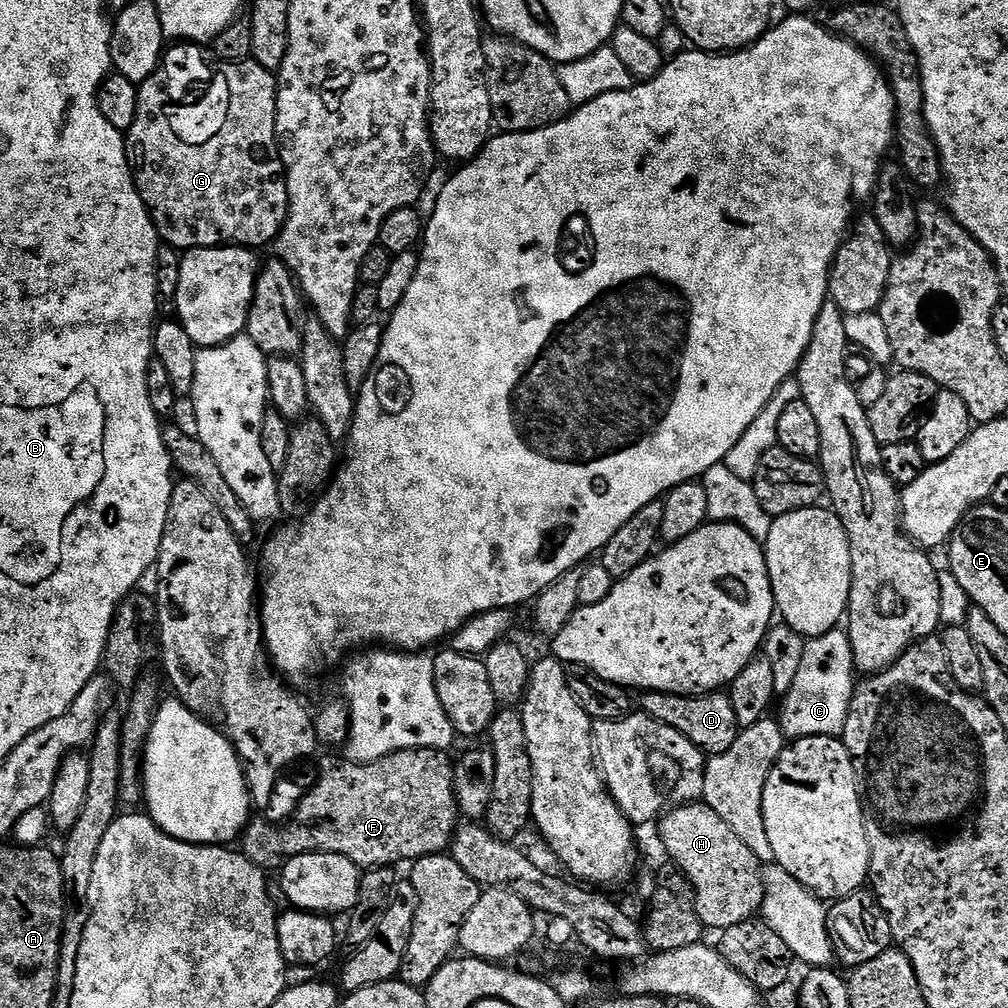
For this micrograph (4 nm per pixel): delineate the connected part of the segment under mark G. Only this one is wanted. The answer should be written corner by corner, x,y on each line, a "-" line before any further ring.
196,42
173,43
165,51
154,75
139,85
138,114
134,114
134,126
130,126
130,130
126,133
128,162
132,165
132,177
136,179
136,188
140,191
142,202
147,206
156,232
163,243
171,244
173,248
181,250
221,246
260,250
263,244
271,245
275,241
276,235
283,230
284,223
288,220
288,179
284,173
284,163
276,141
277,77
262,66
258,66
251,58
239,62
213,62
209,53
205,49
204,53
200,48
203,47

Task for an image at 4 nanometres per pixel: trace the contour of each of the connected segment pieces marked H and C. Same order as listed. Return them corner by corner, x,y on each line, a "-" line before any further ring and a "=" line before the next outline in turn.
703,802
681,804
679,808
669,808
658,821
660,827
660,844
669,856
671,863
686,874
692,883
696,895
698,918
704,923
705,929
723,930
730,926
738,926
742,922
753,919
760,912
764,901
764,868
760,860
750,851
750,846
710,810
=
833,630
813,636
805,646
802,666
794,677
794,684
782,696
784,705
780,708
778,723
789,741
811,736
843,737
846,714
850,710
854,679
857,675
854,654
850,650
847,631

